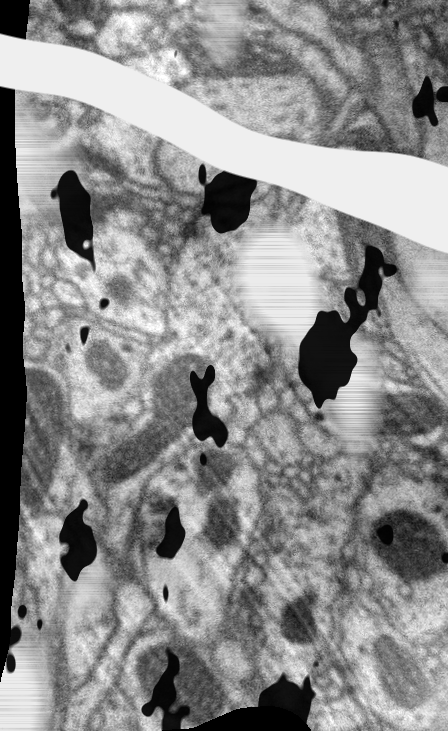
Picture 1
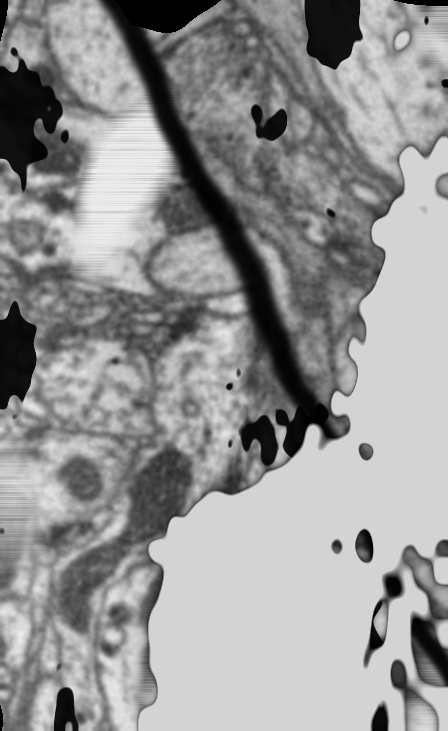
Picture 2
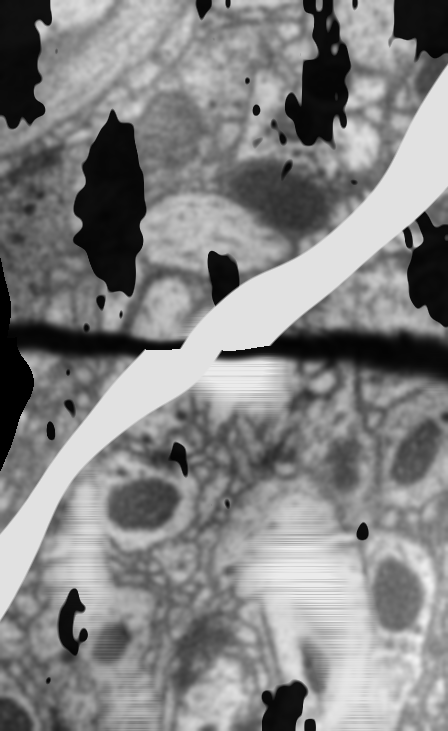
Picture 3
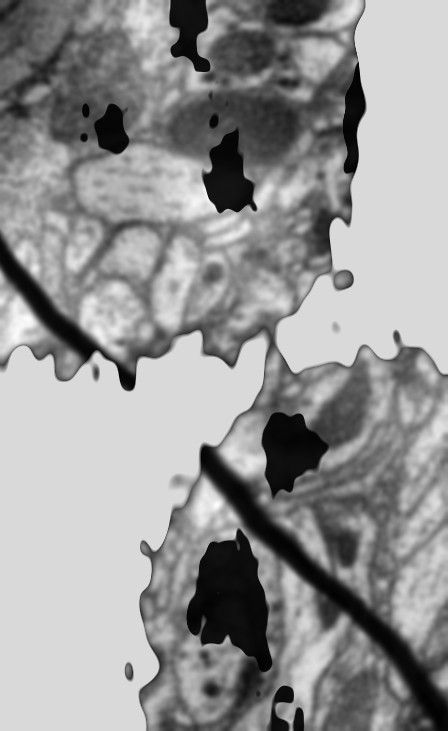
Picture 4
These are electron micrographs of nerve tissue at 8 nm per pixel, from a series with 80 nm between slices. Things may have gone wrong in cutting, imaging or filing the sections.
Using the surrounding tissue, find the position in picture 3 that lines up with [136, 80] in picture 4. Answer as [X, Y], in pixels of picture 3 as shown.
[202, 129]

